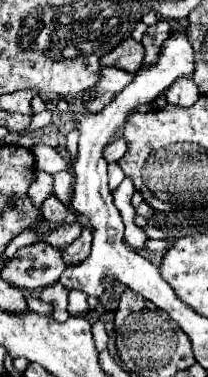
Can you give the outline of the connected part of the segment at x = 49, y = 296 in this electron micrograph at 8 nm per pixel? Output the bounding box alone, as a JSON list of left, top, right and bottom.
[39,283,69,321]

